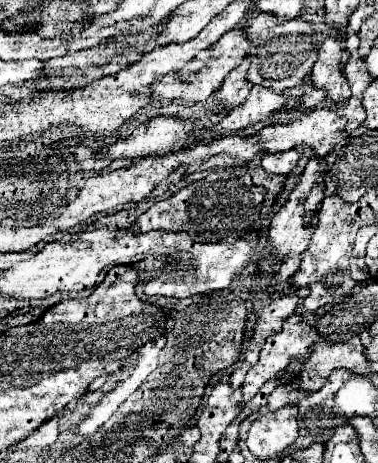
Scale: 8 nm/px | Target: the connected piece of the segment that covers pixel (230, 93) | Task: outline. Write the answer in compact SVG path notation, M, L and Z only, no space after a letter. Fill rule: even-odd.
M244 58L242 64L238 64L226 78L224 84L220 86L220 100L224 104L224 108L234 108L242 102L246 102L250 90L252 90L252 82L246 82L246 70L250 66L250 58Z

